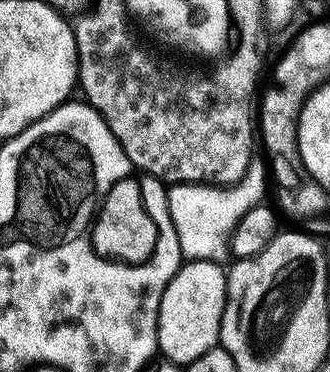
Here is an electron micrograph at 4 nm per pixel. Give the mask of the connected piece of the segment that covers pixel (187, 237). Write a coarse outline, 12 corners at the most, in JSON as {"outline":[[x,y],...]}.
{"outline":[[267,163],[227,187],[175,183],[171,221],[186,260],[230,258],[235,225],[258,206]]}

